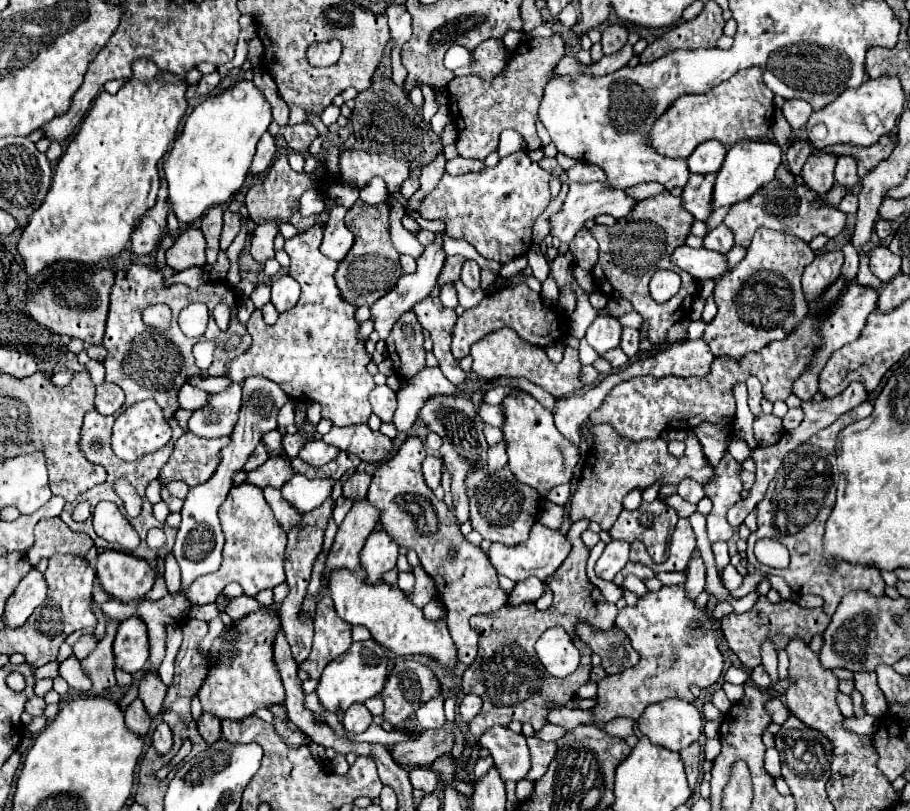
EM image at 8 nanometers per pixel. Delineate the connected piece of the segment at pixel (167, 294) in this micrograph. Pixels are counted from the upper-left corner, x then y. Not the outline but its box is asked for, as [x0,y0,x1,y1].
[104,265,250,441]

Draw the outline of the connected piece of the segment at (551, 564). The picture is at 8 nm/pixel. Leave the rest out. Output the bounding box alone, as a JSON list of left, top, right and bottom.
[488,523,570,583]

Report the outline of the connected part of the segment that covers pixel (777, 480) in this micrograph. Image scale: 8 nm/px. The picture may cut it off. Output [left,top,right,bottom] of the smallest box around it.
[748,401,886,615]

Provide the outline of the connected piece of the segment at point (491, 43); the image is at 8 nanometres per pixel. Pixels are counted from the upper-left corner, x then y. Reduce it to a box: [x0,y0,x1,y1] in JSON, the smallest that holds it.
[454,39,508,79]

